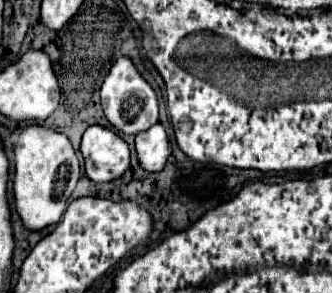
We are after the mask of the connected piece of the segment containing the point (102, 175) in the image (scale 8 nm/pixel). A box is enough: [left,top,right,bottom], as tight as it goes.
[82,124,130,182]

